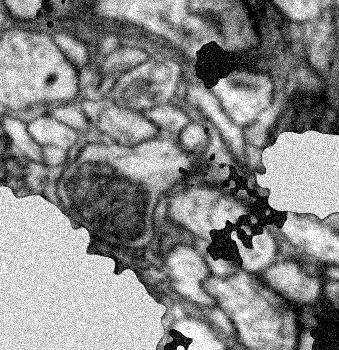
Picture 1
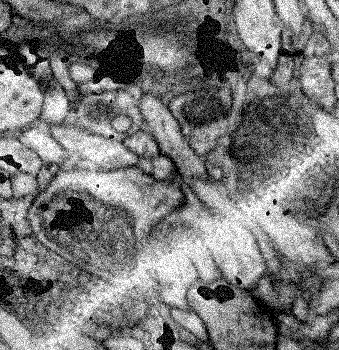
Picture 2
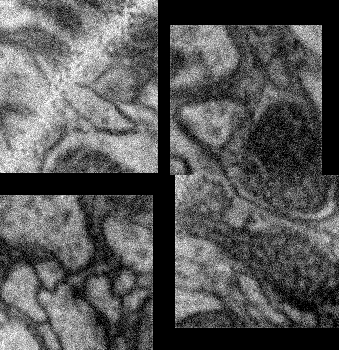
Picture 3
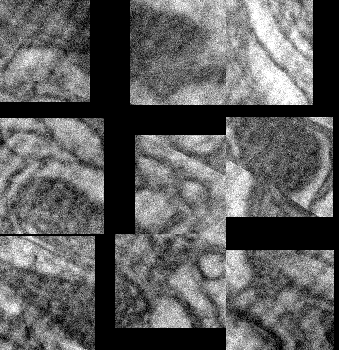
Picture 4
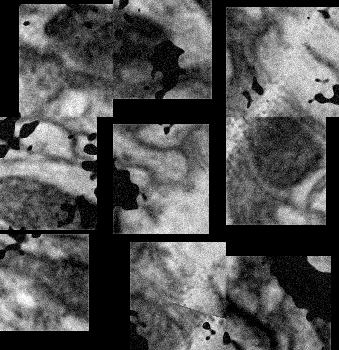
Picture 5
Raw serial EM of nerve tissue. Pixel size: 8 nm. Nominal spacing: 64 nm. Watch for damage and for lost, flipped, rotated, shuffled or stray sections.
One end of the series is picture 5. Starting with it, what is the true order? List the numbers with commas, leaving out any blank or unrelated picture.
5, 4, 3, 1, 2

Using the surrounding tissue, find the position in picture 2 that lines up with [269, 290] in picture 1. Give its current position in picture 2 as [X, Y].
[250, 299]

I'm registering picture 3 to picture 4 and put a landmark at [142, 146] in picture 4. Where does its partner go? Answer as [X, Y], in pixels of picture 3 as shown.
[117, 89]

